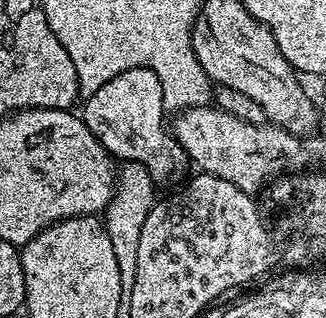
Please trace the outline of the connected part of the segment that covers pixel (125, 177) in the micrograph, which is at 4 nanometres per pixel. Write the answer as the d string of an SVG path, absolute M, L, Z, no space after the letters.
M126 160L116 169L113 196L109 199L103 213L103 223L107 230L107 238L111 238L111 250L115 254L115 263L119 265L122 293L128 294L135 286L135 265L139 258L139 234L143 230L143 222L147 222L147 214L152 210L155 197L159 192L147 167L135 160Z

